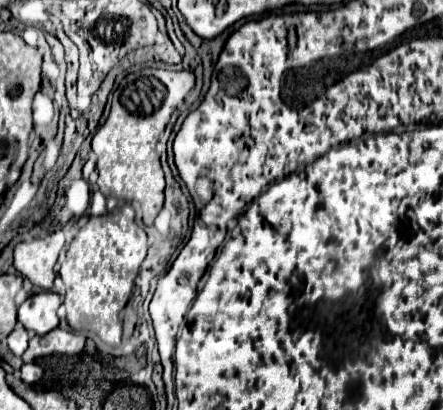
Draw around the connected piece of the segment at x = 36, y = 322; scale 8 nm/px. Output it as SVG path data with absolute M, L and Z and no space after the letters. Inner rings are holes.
M55 292L33 294L19 306L19 322L31 334L45 336L47 332L59 326L59 316L57 316L59 306L61 306L61 300Z

